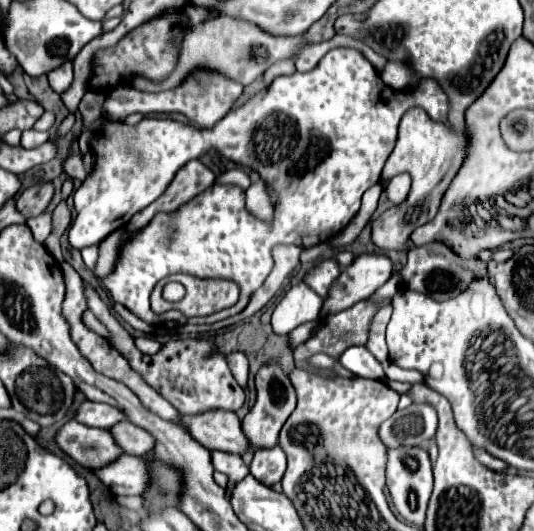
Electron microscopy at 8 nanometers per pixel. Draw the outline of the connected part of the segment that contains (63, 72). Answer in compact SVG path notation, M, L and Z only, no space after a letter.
M65 62L63 66L51 70L51 74L47 76L49 76L49 84L53 86L53 90L57 94L63 94L73 82L73 62Z

